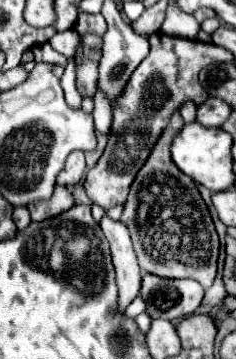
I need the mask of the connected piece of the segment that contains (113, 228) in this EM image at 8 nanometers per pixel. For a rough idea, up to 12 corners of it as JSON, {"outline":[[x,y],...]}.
{"outline":[[109,215],[99,225],[111,245],[119,307],[137,297],[139,271],[127,227]]}

